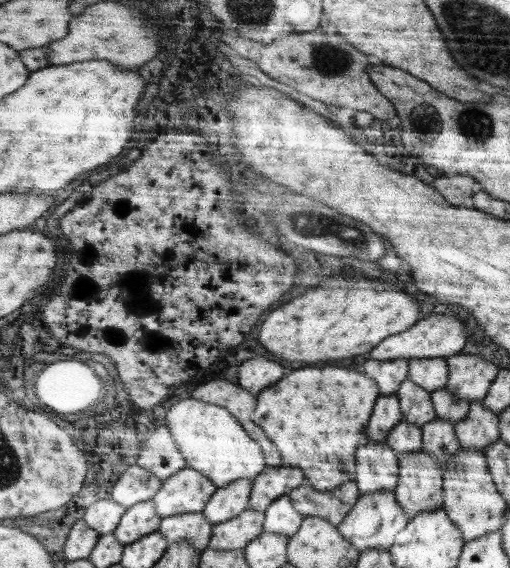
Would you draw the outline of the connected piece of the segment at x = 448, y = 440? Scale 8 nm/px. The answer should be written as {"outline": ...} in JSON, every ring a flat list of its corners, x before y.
{"outline":[[434,418,432,422,424,424,421,430,423,452,436,458,438,463,448,463,448,460,460,451,461,446,452,422]]}

